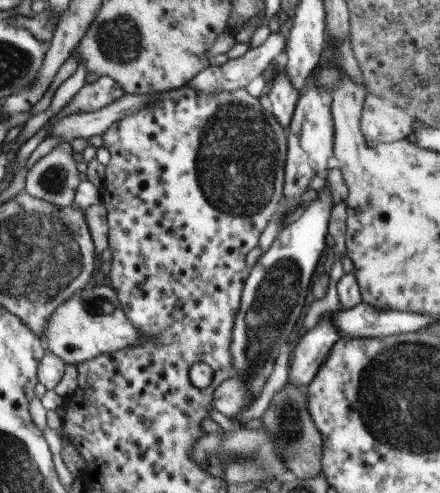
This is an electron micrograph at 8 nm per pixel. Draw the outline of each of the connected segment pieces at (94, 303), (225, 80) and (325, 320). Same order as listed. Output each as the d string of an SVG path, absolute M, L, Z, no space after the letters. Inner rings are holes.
M105 284L88 286L75 291L68 299L65 299L65 302L57 306L43 327L46 351L62 359L66 364L77 365L107 351L114 352L114 350L138 345L138 342L142 341L142 332L131 324L118 302L115 290ZM105 302L113 306L111 314L101 312L101 304Z
M279 32L269 33L263 44L257 48L250 48L243 56L227 59L221 66L207 65L187 86L203 94L245 89L247 84L262 74L275 56L283 51L286 46L285 41Z
M322 313L317 325L305 331L297 342L288 365L287 383L306 387L323 364L329 349L340 338L330 321L330 314Z

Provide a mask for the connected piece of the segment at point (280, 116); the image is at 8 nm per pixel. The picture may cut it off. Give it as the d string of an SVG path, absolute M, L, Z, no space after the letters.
M283 70L277 73L270 82L267 98L271 104L271 114L275 115L282 129L287 131L299 94L291 86Z

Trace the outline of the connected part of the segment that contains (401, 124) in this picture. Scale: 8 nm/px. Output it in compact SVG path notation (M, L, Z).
M367 91L359 128L368 144L405 139L416 125L409 111Z

